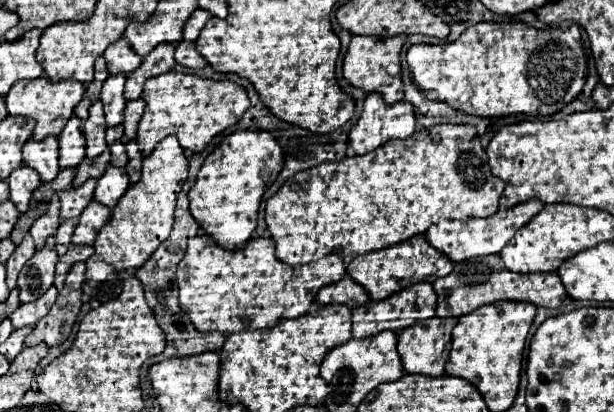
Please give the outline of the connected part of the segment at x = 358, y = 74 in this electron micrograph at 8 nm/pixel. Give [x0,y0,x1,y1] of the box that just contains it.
[343,35,407,105]

